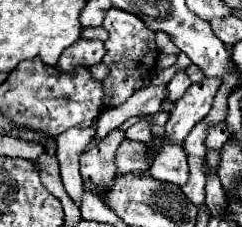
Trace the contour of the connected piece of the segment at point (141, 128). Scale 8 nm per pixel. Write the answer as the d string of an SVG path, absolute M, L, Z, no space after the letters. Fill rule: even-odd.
M141 118L137 124L133 124L133 126L127 130L127 138L139 140L139 142L143 142L143 144L155 144L151 126L153 126L153 122L149 122L147 118Z

